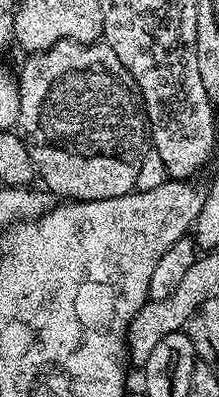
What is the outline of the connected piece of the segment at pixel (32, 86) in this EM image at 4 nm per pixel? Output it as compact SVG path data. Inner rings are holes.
M61 40L47 52L37 52L28 55L26 59L23 69L18 69L17 72L20 88L20 116L17 128L33 158L38 179L40 181L43 179L47 183L44 184L46 191L59 198L68 198L73 202L76 200L117 198L125 195L126 192L136 191L135 183L137 182L137 174L140 173L143 154L149 148L149 125L138 82L135 81L133 74L121 64L121 60L117 58L114 50L106 42L82 44L76 40Z

